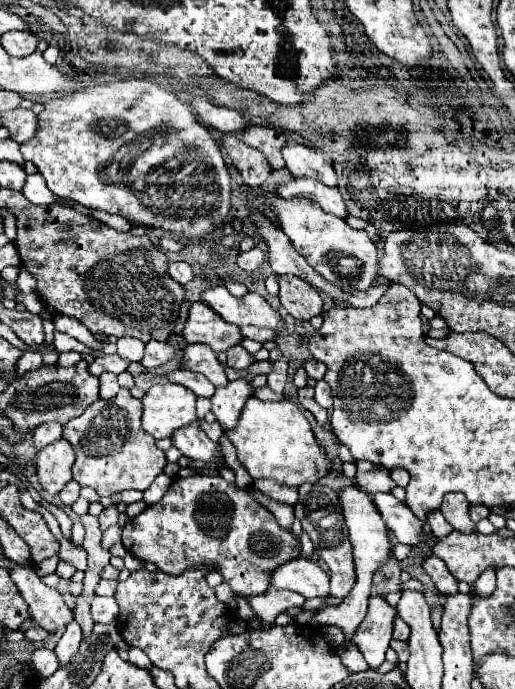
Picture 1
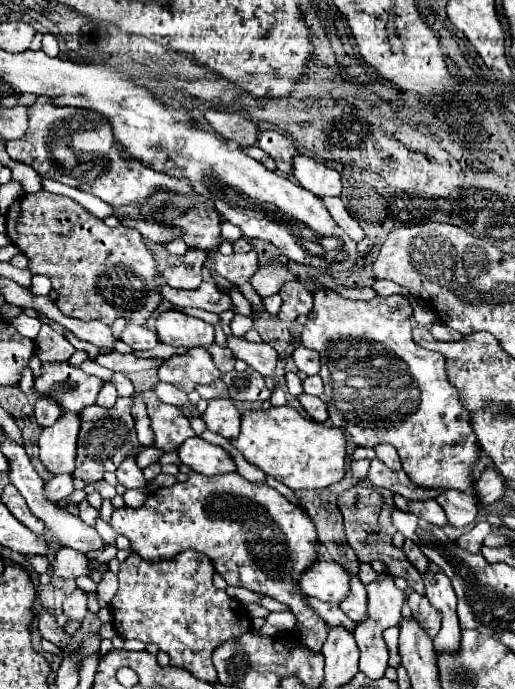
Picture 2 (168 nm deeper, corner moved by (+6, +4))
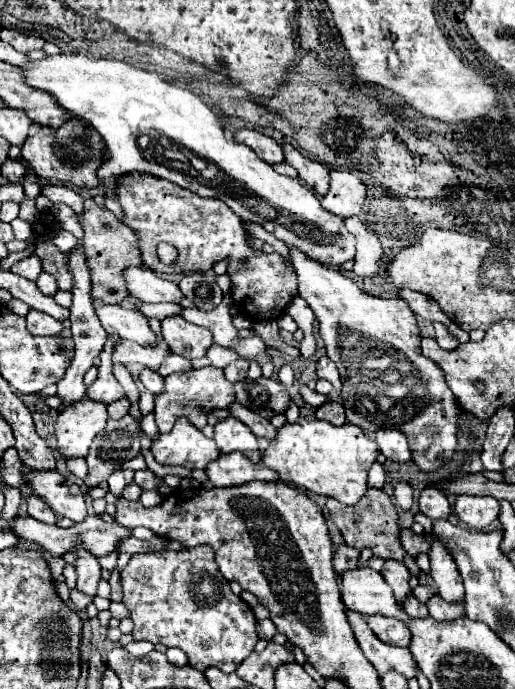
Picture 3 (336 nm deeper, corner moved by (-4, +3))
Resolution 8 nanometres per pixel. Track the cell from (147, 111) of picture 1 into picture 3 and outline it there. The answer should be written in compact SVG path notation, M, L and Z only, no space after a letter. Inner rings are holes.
M76 120L70 124L64 124L60 130L52 130L52 128L36 128L32 132L32 136L24 142L22 146L22 158L30 164L32 172L38 178L44 180L54 180L54 182L62 182L62 184L70 184L70 186L78 186L78 188L98 188L102 182L96 176L96 170L100 168L100 164L104 162L104 140L100 138L100 134L90 128L90 142L92 148L84 148L82 142L76 140L76 134L84 132L84 122Z

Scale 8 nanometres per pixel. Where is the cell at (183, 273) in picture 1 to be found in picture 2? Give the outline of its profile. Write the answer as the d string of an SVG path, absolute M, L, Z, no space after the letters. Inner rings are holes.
M188 251L184 255L184 259L182 259L182 265L162 271L162 279L170 287L194 289L194 287L198 287L198 283L202 283L202 273L200 273L202 263L204 263L204 255L202 253Z

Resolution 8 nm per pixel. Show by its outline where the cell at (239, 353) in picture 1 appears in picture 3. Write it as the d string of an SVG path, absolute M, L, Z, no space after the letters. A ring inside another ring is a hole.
M240 358L240 360L236 360L236 362L230 362L226 368L224 368L224 376L226 376L226 380L230 380L230 382L242 382L244 378L246 378L246 374L248 374L248 360L244 360L244 358Z

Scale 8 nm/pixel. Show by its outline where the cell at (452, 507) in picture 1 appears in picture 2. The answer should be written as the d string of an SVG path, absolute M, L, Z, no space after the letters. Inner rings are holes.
M444 491L436 497L452 527L466 527L476 519L478 499L470 491Z

